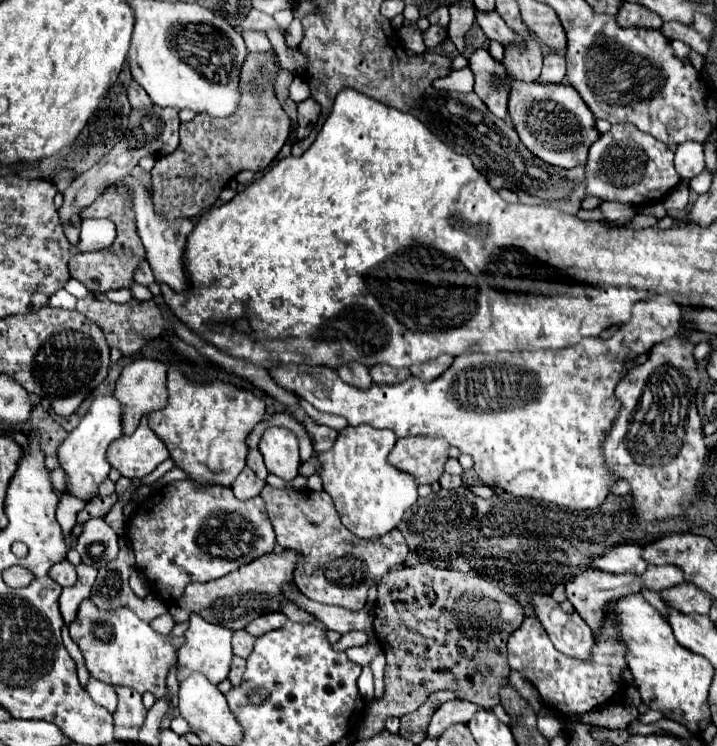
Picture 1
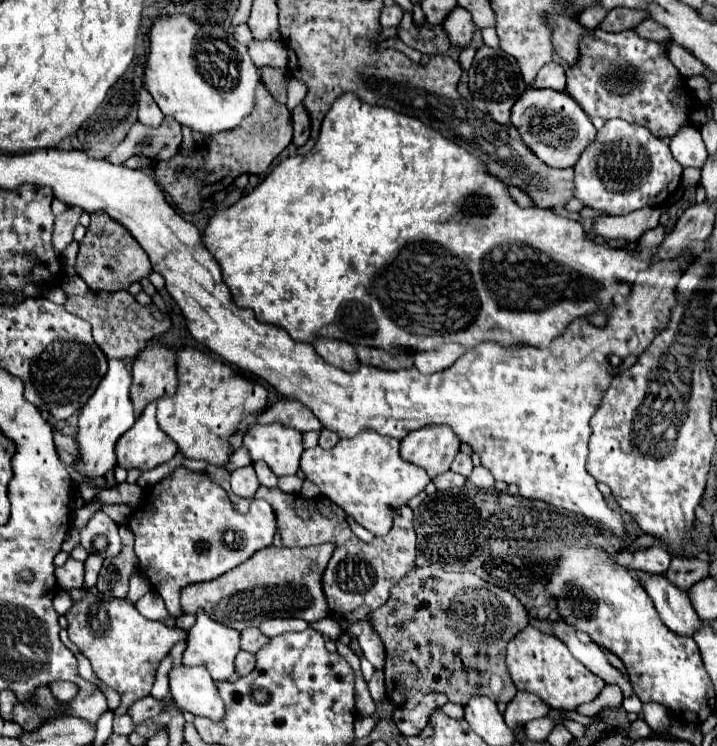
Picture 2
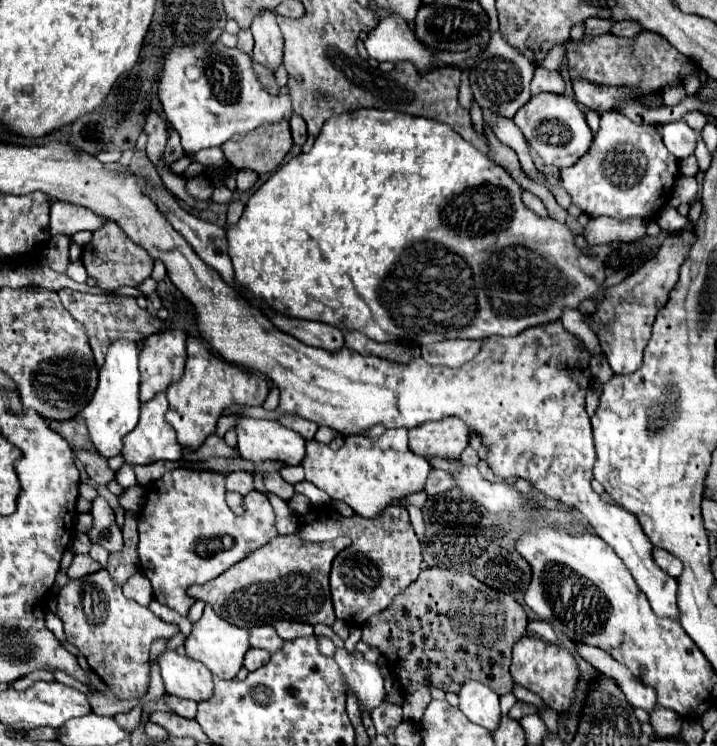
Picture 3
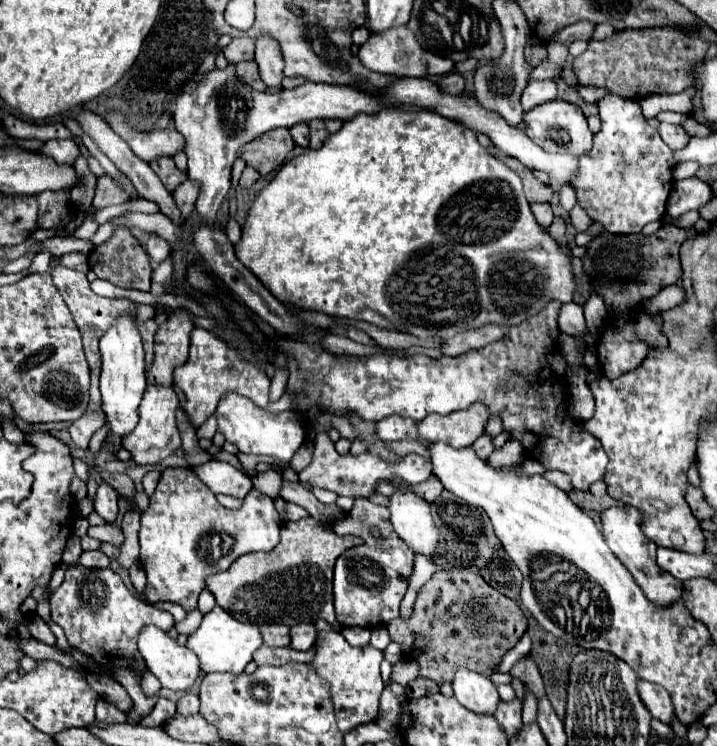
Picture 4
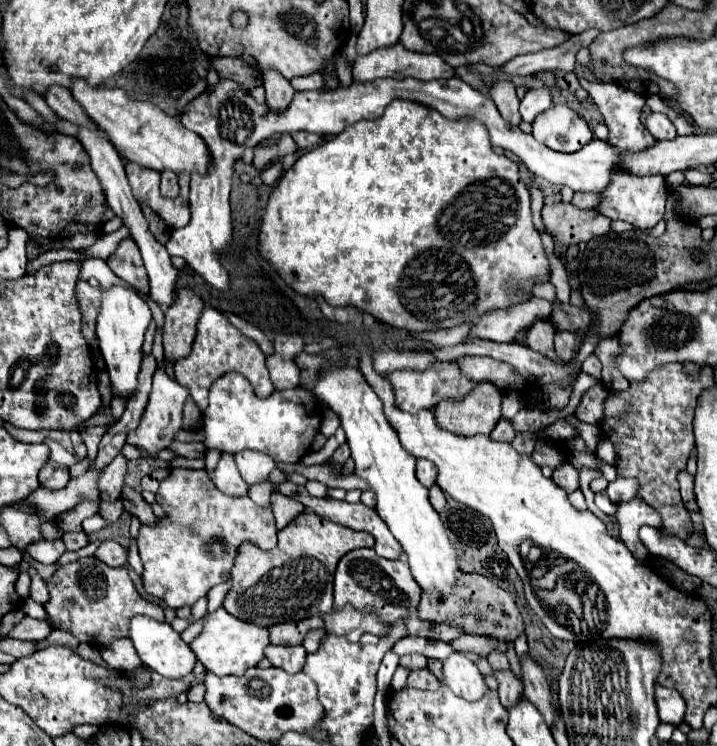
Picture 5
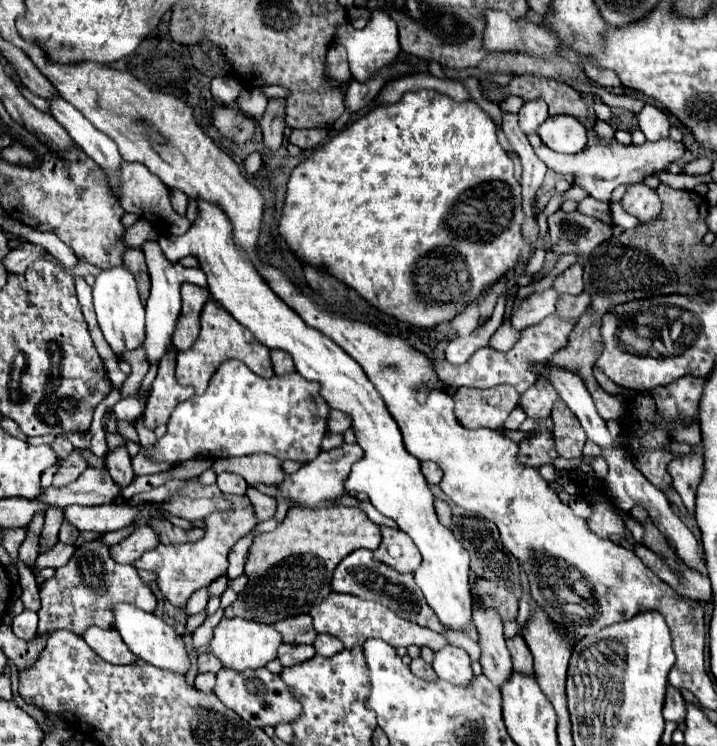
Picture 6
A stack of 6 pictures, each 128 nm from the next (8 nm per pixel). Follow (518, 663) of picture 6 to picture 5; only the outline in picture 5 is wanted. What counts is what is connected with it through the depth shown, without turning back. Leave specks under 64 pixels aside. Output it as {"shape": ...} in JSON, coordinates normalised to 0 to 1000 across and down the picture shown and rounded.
{"shape":[[[731,879],[725,890],[728,890],[728,906],[731,906],[731,936],[750,949],[762,971],[770,976],[775,968],[775,946],[770,944],[770,930],[759,909],[759,901],[739,879]]]}

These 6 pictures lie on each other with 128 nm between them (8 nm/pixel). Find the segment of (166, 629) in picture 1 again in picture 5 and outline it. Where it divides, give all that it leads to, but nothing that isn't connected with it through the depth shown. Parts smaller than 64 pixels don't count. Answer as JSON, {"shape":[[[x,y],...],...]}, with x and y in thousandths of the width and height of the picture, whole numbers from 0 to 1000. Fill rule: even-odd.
{"shape":[[[240,627],[234,641],[223,649],[223,657],[218,660],[218,673],[229,681],[229,694],[220,694],[215,705],[195,705],[192,713],[192,740],[201,756],[198,777],[201,777],[201,791],[215,799],[229,804],[237,815],[251,815],[251,812],[268,812],[276,802],[287,799],[287,794],[307,780],[318,777],[318,764],[326,756],[326,743],[329,735],[346,724],[346,727],[365,727],[365,737],[379,737],[385,735],[385,702],[382,702],[382,689],[377,681],[365,681],[354,676],[346,665],[340,668],[324,668],[312,665],[307,657],[298,654],[298,649],[290,643],[287,630],[262,630],[262,627]],[[296,727],[310,727],[312,743],[298,745],[290,735]]]}

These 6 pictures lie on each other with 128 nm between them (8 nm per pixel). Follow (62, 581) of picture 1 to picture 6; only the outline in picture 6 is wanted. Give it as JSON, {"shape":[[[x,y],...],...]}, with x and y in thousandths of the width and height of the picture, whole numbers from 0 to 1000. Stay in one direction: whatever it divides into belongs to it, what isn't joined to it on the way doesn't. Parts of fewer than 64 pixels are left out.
{"shape":[[[195,700],[179,721],[153,732],[153,745],[165,756],[187,756],[206,735],[215,735],[218,729],[220,729],[218,713],[212,713],[212,708]]]}

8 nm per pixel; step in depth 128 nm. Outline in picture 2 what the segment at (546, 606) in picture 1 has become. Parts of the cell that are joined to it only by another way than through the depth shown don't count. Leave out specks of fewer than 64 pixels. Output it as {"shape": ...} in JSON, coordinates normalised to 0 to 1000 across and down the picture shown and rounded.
{"shape":[[[781,828],[770,836],[770,845],[773,845],[773,853],[792,866],[792,871],[798,874],[798,879],[806,887],[812,887],[823,901],[828,901],[831,906],[837,906],[845,917],[862,917],[868,922],[870,933],[884,930],[879,914],[856,893],[851,893],[845,877],[834,869],[834,863],[820,850],[803,845],[801,839],[789,836]]]}

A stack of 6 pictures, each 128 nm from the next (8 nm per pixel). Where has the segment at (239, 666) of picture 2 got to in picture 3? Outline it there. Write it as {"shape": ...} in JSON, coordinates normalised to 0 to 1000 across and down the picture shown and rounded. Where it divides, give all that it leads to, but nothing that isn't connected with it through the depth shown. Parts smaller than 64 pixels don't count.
{"shape":[[[360,869],[346,871],[343,879],[340,879],[340,895],[346,901],[351,901],[351,898],[368,893],[374,887],[374,879],[377,879],[377,874],[368,874],[368,871],[360,871]]]}

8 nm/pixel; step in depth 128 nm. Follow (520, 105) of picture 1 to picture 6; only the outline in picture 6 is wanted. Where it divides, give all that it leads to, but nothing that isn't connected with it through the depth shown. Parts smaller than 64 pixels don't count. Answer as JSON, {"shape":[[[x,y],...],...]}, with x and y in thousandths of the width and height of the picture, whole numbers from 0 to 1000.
{"shape":[[[764,155],[748,177],[764,198],[787,206],[815,201],[820,190],[817,172],[801,155]]]}

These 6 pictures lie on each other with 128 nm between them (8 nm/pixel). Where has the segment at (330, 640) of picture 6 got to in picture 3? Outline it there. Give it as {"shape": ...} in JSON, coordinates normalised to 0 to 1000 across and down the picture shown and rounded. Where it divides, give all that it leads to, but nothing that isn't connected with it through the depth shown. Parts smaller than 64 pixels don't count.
{"shape":[[[391,831],[382,836],[382,845],[391,855],[396,858],[410,858],[416,853],[435,853],[435,839],[424,836],[424,834],[402,834],[402,831]]]}

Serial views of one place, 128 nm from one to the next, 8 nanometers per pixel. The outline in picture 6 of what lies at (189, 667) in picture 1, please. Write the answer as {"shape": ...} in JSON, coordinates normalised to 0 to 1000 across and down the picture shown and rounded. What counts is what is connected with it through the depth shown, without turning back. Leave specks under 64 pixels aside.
{"shape":[[[310,828],[307,836],[298,842],[298,853],[287,866],[276,869],[276,877],[296,877],[310,887],[310,895],[324,895],[324,898],[343,898],[343,895],[363,895],[371,893],[371,887],[385,882],[388,866],[393,863],[391,850],[374,839],[374,836],[360,836],[349,834],[340,828]]]}

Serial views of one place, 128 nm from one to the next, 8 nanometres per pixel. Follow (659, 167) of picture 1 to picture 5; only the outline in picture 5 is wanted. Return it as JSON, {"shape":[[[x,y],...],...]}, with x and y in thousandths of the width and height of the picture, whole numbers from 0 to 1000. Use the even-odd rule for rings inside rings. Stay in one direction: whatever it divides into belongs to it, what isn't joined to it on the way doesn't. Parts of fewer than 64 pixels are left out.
{"shape":[[[809,107],[812,118],[820,121],[823,131],[828,134],[828,139],[834,142],[834,147],[842,155],[842,166],[848,169],[851,180],[845,185],[845,190],[859,198],[862,204],[895,204],[907,196],[915,193],[912,182],[904,177],[904,172],[895,166],[893,155],[895,155],[895,145],[901,142],[901,131],[876,121],[876,118],[865,118],[862,113],[837,113],[837,110],[823,110],[823,107]],[[854,231],[851,247],[837,257],[837,273],[831,284],[848,290],[851,295],[870,295],[890,306],[909,306],[926,292],[926,276],[932,265],[932,249],[926,236],[887,236],[879,231]]]}

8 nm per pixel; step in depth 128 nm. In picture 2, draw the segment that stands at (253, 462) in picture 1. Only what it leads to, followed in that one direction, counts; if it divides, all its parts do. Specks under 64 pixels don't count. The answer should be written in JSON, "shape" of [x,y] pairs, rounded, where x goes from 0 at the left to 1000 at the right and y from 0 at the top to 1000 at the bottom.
{"shape":[[[360,617],[360,619],[354,619],[351,625],[354,625],[354,630],[357,630],[357,635],[360,635],[360,643],[363,643],[365,651],[374,651],[374,654],[385,654],[385,651],[388,651],[385,635],[382,635],[368,619]]]}

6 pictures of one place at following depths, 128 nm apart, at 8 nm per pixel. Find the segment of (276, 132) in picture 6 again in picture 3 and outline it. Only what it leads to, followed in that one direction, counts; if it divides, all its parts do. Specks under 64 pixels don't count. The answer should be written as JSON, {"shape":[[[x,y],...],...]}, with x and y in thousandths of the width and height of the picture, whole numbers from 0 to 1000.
{"shape":[[[385,13],[354,21],[349,40],[357,54],[354,80],[382,94],[393,83],[393,43],[385,32]]]}

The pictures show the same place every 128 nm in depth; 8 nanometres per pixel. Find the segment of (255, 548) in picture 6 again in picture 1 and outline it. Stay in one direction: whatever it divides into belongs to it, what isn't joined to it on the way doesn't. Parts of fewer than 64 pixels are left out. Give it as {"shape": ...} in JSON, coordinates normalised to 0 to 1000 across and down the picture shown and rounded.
{"shape":[[[396,737],[393,743],[379,740],[374,745],[365,745],[363,751],[354,751],[340,761],[332,761],[318,772],[310,772],[307,777],[293,777],[285,783],[262,783],[254,802],[245,804],[245,810],[240,812],[243,834],[245,836],[259,834],[262,826],[271,820],[279,823],[287,834],[296,834],[301,839],[335,845],[357,826],[391,818],[391,807],[396,804],[391,783],[407,777],[410,759],[413,759],[413,740],[404,737]]]}

